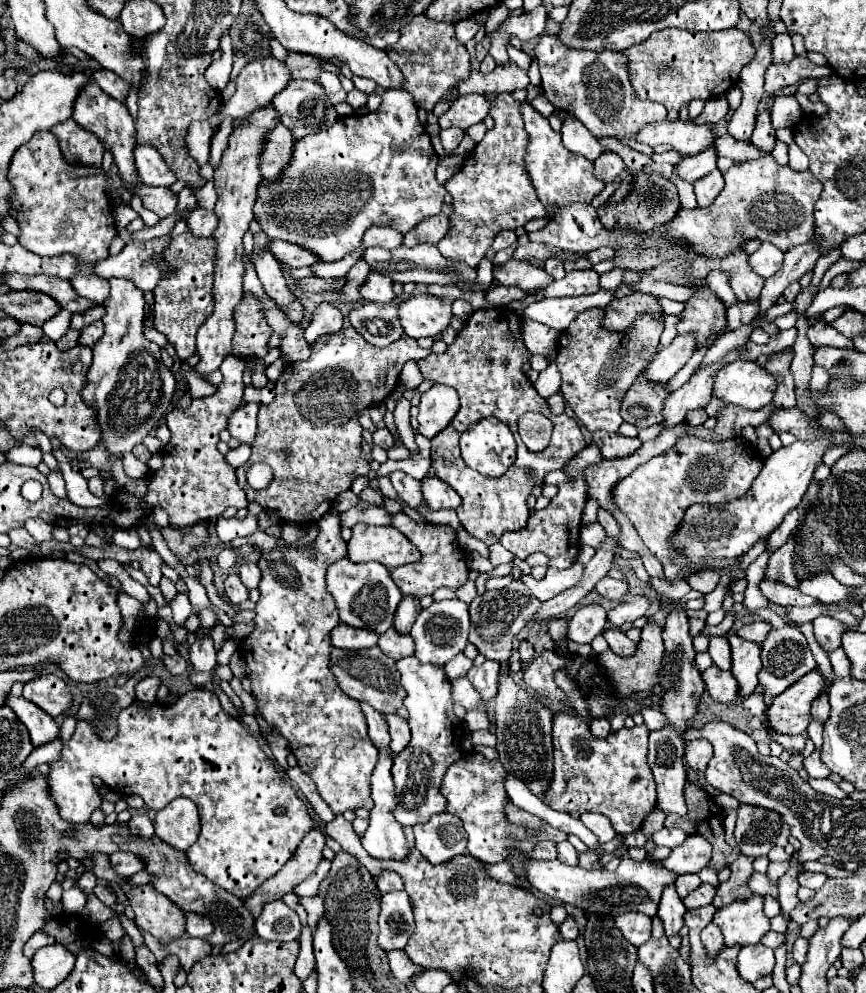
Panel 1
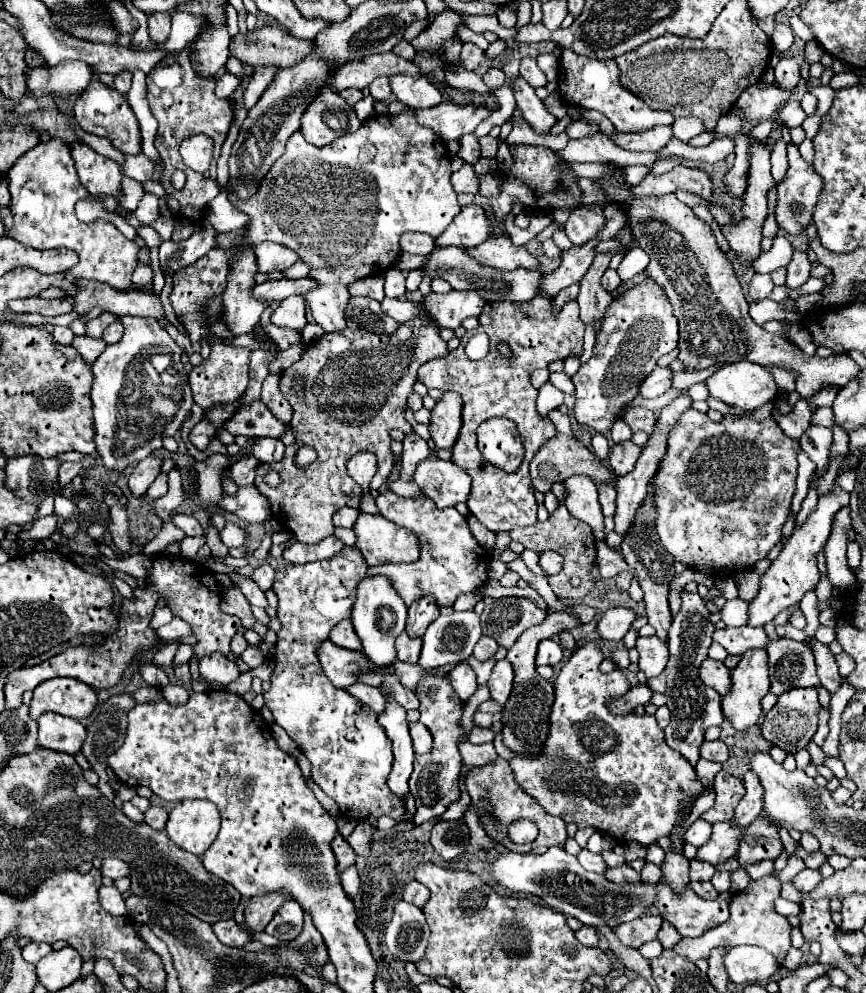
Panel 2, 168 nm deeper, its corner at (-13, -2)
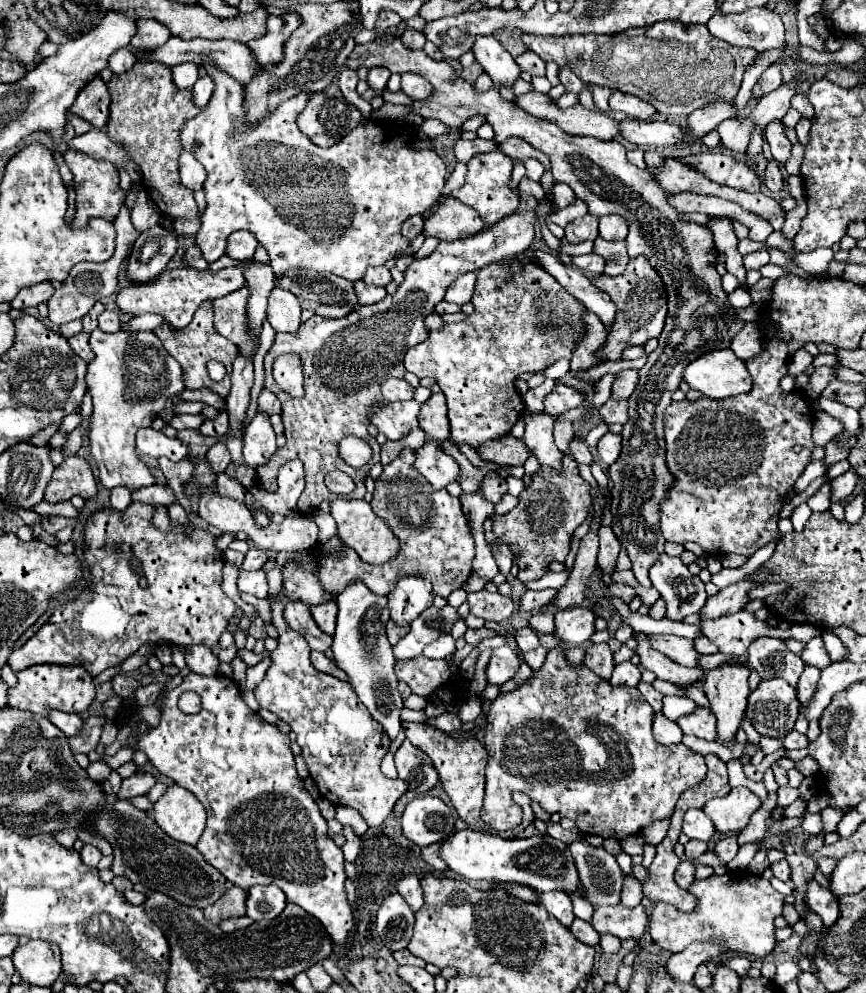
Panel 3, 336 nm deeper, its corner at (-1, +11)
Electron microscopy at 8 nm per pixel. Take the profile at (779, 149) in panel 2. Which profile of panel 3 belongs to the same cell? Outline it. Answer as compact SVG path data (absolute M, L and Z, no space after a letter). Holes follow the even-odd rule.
M770 159L768 167L766 167L766 177L764 177L764 183L770 191L780 191L782 185L784 185L784 177L780 173L780 163L776 159Z

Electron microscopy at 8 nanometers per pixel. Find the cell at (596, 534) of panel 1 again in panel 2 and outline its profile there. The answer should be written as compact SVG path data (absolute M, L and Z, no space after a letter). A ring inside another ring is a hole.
M570 476L562 484L566 486L564 504L570 510L570 514L586 522L592 528L596 540L602 542L604 540L604 524L602 524L604 516L600 510L596 484L588 476Z

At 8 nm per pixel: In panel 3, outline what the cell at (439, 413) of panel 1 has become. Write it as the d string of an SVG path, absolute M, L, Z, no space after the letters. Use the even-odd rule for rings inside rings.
M434 393L422 405L418 421L428 439L438 441L438 443L450 439L450 425L446 417L446 397L442 393Z

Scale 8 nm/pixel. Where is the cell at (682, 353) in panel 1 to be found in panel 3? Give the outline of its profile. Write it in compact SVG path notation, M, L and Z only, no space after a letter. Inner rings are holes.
M626 369L620 371L614 379L612 385L612 399L628 399L632 395L632 391L638 385L638 371L636 369Z

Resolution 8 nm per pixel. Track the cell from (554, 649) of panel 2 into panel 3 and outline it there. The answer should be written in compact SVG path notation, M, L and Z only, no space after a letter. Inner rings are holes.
M524 627L524 629L516 631L516 643L518 643L520 653L526 653L526 651L532 651L532 649L540 647L540 639L538 639L536 631L530 629L530 627Z

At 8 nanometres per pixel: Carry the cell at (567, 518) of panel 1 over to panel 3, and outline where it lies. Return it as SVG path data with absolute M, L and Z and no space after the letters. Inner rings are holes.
M564 457L562 471L542 467L532 477L532 485L522 491L520 503L510 513L490 517L494 523L492 531L496 533L496 537L510 543L514 555L518 557L518 581L536 581L548 573L548 565L552 561L566 561L572 533L586 519L588 505L590 485L578 475L576 463L570 457ZM560 475L562 483L558 483Z

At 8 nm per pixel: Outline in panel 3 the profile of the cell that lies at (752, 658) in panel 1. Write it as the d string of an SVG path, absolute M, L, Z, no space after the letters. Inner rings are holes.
M722 663L704 675L704 693L718 719L718 741L732 741L744 717L750 685L750 667L744 663Z

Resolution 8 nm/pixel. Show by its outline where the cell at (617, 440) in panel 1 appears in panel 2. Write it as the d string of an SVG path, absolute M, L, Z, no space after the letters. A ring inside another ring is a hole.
M630 440L616 444L610 452L610 468L614 470L616 476L626 476L628 472L634 470L634 464L640 458L640 454L642 454L642 448Z

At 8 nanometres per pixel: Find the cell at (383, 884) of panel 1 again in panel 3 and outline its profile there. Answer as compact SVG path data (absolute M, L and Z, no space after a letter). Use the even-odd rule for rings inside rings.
M406 875L400 883L398 883L398 893L406 899L406 903L418 911L422 907L422 889L420 889L420 879L416 875Z

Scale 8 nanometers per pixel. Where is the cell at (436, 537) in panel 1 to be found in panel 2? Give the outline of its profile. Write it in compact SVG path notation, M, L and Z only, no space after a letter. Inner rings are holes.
M392 490L382 492L376 498L376 504L386 520L404 526L406 530L414 532L416 538L420 540L422 550L416 562L374 566L368 568L366 572L366 576L370 574L388 576L406 606L410 606L414 600L426 594L436 596L438 606L452 606L460 594L476 592L488 580L490 554L486 554L486 550L476 542L476 538L468 528L466 518L456 508L440 510L434 506L434 502L428 500L426 494L420 494L416 498L404 498L394 494Z

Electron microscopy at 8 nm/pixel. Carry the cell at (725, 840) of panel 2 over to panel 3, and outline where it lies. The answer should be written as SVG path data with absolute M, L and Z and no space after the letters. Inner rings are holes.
M736 787L724 799L712 799L702 809L718 833L738 833L748 825L754 811L760 809L760 799L750 789Z

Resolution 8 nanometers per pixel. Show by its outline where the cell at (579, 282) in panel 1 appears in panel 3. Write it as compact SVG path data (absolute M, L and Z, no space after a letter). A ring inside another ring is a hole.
M596 253L572 257L572 265L576 265L578 269L582 269L586 273L592 273L592 275L600 275L604 271L604 259Z

